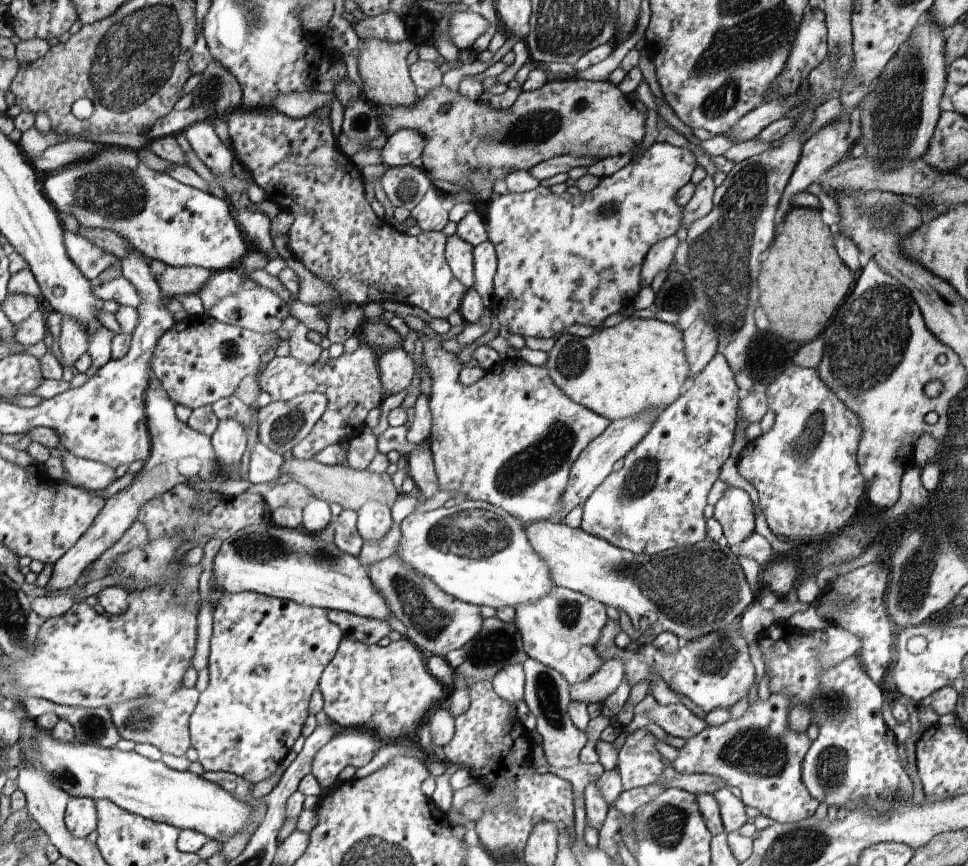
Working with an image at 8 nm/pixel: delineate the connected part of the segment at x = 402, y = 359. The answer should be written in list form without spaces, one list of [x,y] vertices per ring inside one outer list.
[[[402,345],[381,352],[378,366],[384,397],[402,392],[414,378],[414,360]]]

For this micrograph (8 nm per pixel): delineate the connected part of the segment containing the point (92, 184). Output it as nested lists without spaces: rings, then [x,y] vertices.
[[[110,146],[96,157],[71,164],[54,176],[47,174],[44,194],[56,208],[60,208],[65,217],[78,217],[81,226],[112,230],[128,240],[143,256],[161,260],[167,266],[202,267],[212,272],[221,271],[247,254],[226,198],[212,196],[212,193],[185,185],[166,171],[157,172],[152,164],[148,164],[148,160],[144,160],[144,152],[137,151],[136,148]]]

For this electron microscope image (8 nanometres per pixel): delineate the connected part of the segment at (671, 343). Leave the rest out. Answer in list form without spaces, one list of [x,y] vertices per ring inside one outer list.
[[[633,315],[616,326],[601,328],[591,336],[561,334],[554,350],[547,352],[545,367],[555,384],[572,400],[611,421],[636,414],[660,416],[680,398],[688,360],[684,358],[682,332],[672,323]]]

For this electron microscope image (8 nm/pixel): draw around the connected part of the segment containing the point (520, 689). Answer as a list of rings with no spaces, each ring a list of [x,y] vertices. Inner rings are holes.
[[[516,662],[506,668],[502,668],[498,674],[492,678],[495,692],[508,704],[512,704],[514,709],[524,696],[525,672],[523,663]]]

